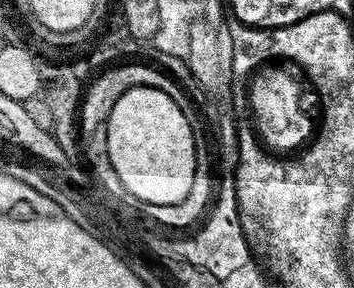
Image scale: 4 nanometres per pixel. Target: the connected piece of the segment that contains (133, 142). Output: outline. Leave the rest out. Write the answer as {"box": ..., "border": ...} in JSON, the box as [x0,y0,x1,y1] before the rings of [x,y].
{"box":[107,86,196,204],"border":[[[152,86],[134,88],[114,104],[107,120],[108,151],[110,160],[114,164],[114,172],[122,180],[129,195],[137,203],[149,202],[150,204],[178,204],[190,192],[190,184],[194,184],[194,172],[196,171],[196,140],[194,128],[182,116],[182,108],[166,96],[166,92],[155,90]]]}

